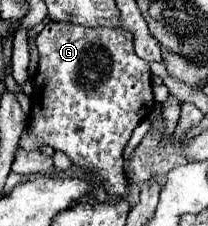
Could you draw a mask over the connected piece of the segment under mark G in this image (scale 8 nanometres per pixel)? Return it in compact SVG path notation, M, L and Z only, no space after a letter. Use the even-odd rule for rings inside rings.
M49 21L37 35L37 49L39 67L33 77L31 115L19 147L25 151L41 151L41 147L47 145L55 151L63 151L77 167L99 179L107 195L123 197L127 193L127 179L123 175L123 147L127 145L133 129L145 121L155 107L149 63L135 55L133 33L125 29L91 29L65 21Z

